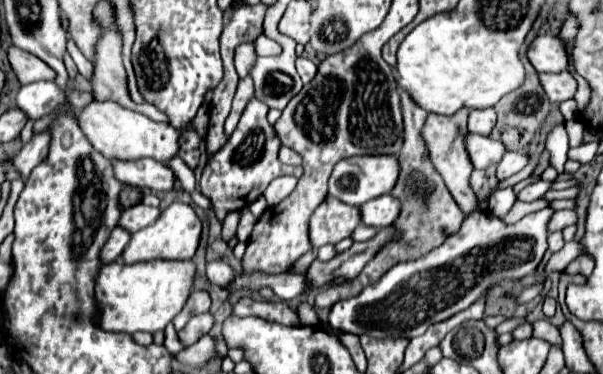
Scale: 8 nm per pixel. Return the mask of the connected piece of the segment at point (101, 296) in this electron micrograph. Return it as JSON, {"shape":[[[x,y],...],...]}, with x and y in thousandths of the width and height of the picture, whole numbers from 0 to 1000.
{"shape":[[[247,695],[247,701],[224,701],[224,706],[204,706],[204,701],[171,706],[158,754],[158,797],[167,824],[164,872],[177,888],[207,888],[207,893],[224,893],[231,882],[254,893],[260,882],[270,882],[310,813],[320,781],[323,733],[327,733],[327,711],[317,695]]]}

